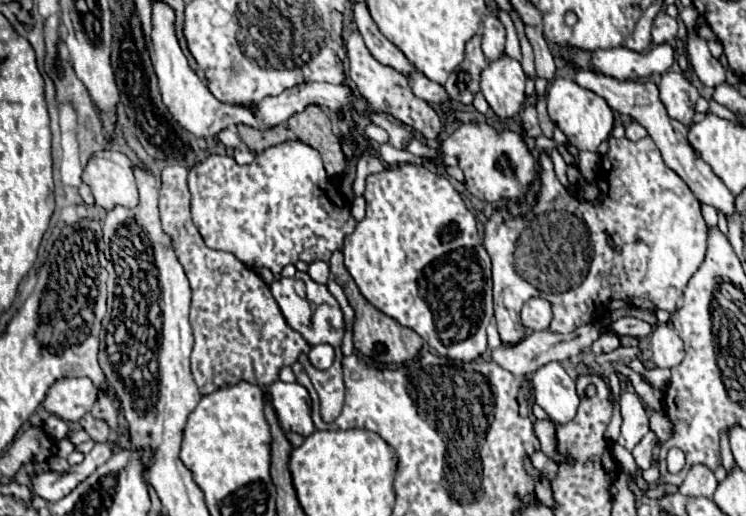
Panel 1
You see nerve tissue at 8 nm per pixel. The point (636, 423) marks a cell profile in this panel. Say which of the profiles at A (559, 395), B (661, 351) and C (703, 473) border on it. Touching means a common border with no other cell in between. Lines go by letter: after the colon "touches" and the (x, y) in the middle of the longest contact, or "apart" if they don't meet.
A: apart
B: apart
C: apart

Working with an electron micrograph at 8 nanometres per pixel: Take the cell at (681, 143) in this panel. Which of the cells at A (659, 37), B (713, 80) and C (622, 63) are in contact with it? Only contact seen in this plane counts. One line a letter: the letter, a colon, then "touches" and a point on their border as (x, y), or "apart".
A: apart
B: apart
C: touches (616, 77)

